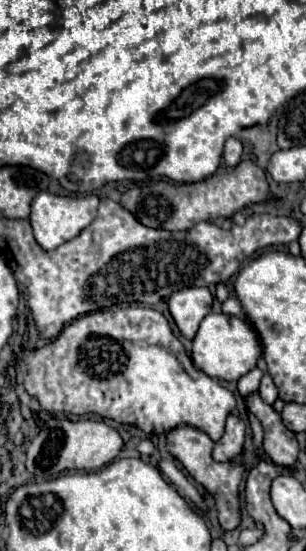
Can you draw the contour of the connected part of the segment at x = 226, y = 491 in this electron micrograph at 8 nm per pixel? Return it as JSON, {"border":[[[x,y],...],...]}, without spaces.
{"border":[[[179,426],[167,434],[167,450],[185,466],[185,470],[215,498],[219,524],[223,530],[237,530],[241,524],[241,508],[239,508],[239,484],[243,480],[243,466],[235,462],[215,462],[211,458],[213,442],[211,438],[193,428],[193,426]]]}

